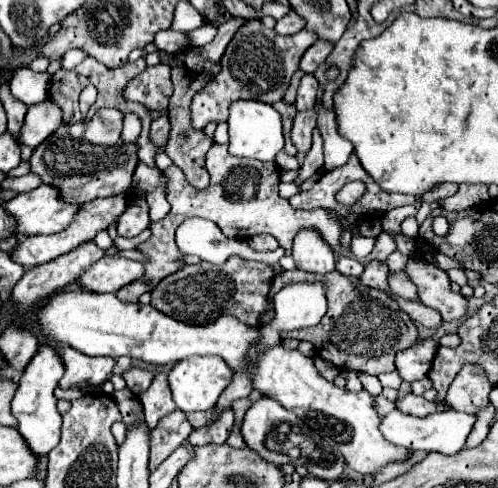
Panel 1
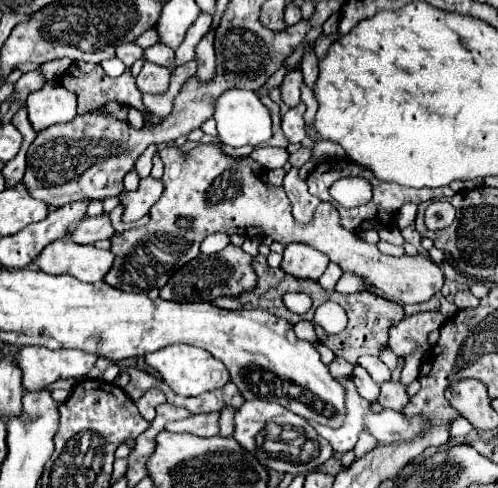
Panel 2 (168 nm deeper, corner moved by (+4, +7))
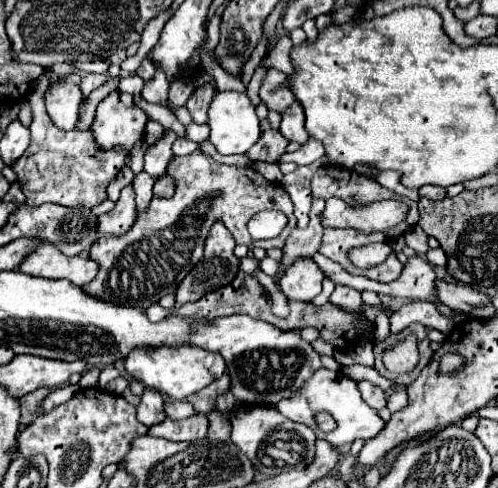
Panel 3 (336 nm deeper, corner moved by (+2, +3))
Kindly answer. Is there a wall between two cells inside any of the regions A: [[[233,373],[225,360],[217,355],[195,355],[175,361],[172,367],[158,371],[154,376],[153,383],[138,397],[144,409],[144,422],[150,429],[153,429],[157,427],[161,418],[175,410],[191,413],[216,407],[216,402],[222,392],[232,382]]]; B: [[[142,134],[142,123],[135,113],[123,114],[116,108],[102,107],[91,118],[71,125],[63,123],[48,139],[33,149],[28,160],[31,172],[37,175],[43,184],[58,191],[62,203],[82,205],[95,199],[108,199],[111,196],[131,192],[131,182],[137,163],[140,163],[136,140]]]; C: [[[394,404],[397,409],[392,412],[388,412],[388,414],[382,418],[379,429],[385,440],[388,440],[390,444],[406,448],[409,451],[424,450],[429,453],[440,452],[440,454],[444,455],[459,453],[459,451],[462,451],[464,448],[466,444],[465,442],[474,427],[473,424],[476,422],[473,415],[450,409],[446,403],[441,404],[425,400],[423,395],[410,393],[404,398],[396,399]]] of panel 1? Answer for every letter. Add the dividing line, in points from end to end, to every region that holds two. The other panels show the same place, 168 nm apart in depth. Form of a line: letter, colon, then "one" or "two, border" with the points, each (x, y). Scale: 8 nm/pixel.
A: two, border (167, 369), (167, 383), (173, 403), (177, 409)
B: two, border (124, 114), (120, 136), (124, 140), (135, 142)
C: two, border (449, 409), (434, 411), (424, 416), (415, 416), (396, 410)

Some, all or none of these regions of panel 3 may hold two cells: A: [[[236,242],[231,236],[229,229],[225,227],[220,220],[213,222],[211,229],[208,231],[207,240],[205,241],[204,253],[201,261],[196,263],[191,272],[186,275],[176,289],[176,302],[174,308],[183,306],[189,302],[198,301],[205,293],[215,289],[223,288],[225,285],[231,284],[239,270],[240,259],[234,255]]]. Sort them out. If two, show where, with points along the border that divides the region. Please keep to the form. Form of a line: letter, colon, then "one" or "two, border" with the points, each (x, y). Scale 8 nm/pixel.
A: one

